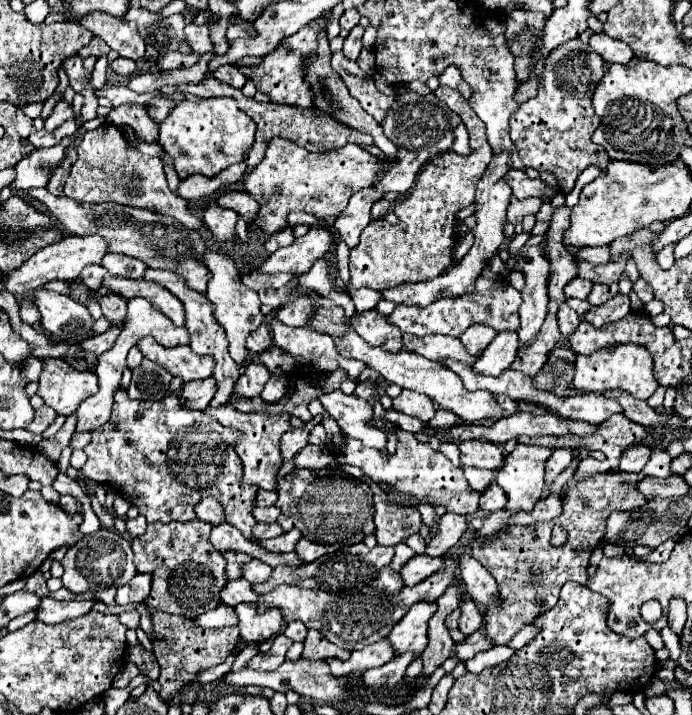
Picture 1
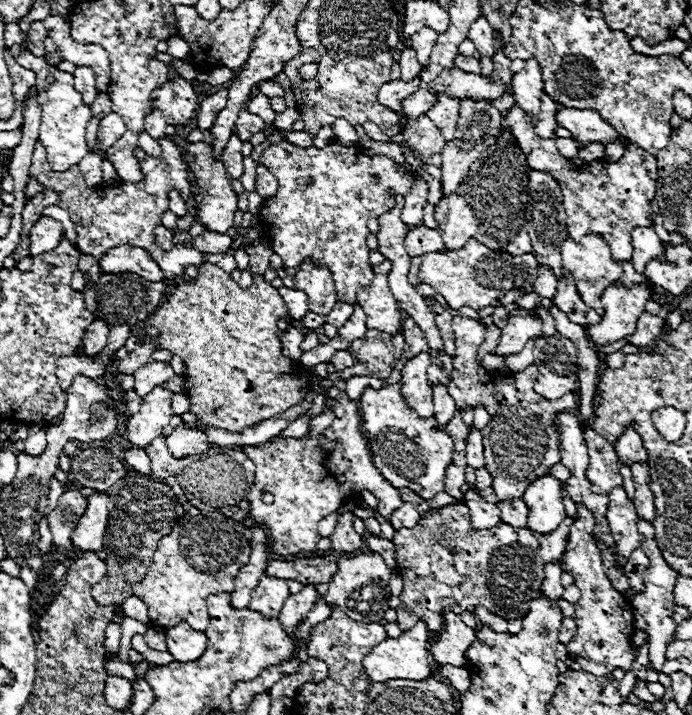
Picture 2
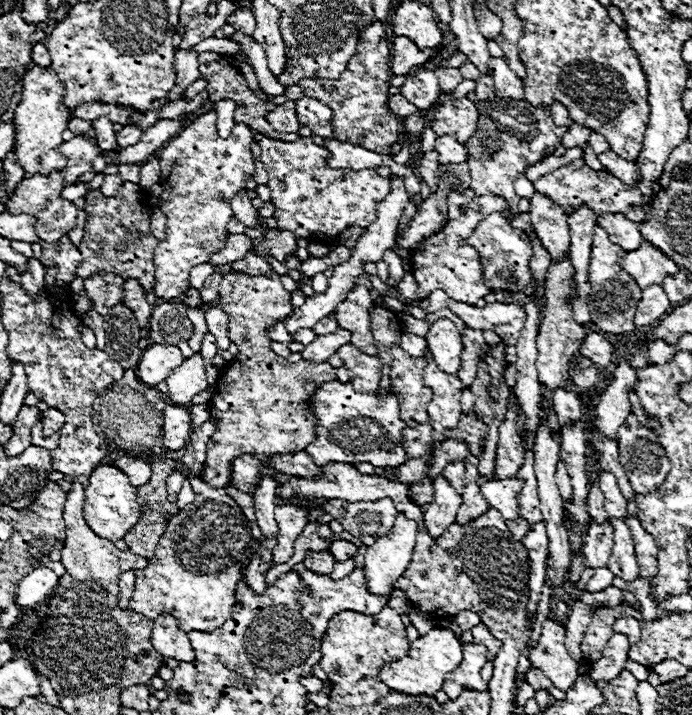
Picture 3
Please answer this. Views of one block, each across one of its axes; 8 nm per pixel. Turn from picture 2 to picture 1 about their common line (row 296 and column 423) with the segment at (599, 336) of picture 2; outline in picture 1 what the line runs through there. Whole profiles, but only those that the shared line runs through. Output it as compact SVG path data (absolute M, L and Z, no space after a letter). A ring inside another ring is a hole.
M416 602L408 614L392 628L392 632L388 634L388 640L392 642L394 650L398 654L402 652L416 652L422 654L426 644L428 644L428 620L434 616L434 612L438 610L436 604L428 604L428 602Z

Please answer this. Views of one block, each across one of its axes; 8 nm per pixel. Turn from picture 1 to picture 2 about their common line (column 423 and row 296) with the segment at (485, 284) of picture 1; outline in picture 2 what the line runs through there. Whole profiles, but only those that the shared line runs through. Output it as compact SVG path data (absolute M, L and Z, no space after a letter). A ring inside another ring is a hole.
M310 260L298 266L294 282L296 282L296 288L308 296L310 312L326 316L330 308L336 304L336 288L330 280L330 274L326 270L316 268Z

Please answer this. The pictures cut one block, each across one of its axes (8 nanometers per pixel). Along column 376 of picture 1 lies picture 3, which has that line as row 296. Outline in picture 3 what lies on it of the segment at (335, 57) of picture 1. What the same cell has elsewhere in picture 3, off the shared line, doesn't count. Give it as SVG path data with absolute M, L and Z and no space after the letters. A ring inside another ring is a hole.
M98 272L84 280L84 290L94 304L94 310L104 314L122 298L122 286L126 278L114 276L114 272Z

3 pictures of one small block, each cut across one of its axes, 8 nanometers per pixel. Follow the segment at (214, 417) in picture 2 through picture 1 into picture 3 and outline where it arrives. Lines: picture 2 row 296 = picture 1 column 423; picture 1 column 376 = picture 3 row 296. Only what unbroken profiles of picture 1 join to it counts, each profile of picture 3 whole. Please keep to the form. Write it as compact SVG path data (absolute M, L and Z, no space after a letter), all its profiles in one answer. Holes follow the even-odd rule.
M230 272L220 282L220 306L228 314L228 338L238 344L238 354L230 360L224 372L218 378L218 388L208 404L210 414L216 416L216 432L208 440L208 458L204 470L204 482L210 486L224 486L228 482L228 462L240 454L286 454L286 452L300 452L314 440L316 418L310 410L310 400L316 390L324 382L336 380L336 370L328 364L310 364L308 360L300 360L298 364L290 364L286 358L280 358L276 352L268 348L268 328L284 318L288 318L294 310L290 302L290 292L284 294L284 286L276 272L266 272L260 276L246 276Z

